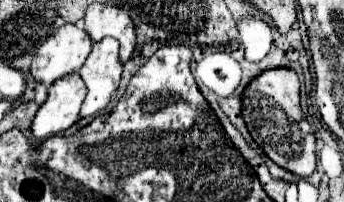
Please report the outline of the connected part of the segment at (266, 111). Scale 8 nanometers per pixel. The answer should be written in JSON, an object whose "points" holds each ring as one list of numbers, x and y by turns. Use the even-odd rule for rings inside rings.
{"points":[[271,68,255,76,241,94,241,114,251,138,281,168,309,176,315,170,315,134,299,106,299,78,291,68]]}

